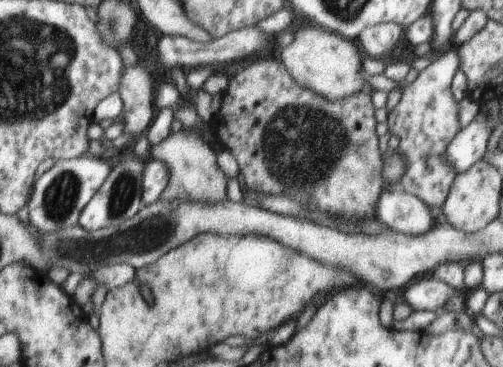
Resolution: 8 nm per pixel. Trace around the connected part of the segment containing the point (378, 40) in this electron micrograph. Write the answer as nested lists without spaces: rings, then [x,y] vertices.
[[[382,23],[368,26],[356,39],[365,47],[365,54],[375,59],[382,59],[391,54],[396,44],[402,40],[402,28],[396,23]]]

